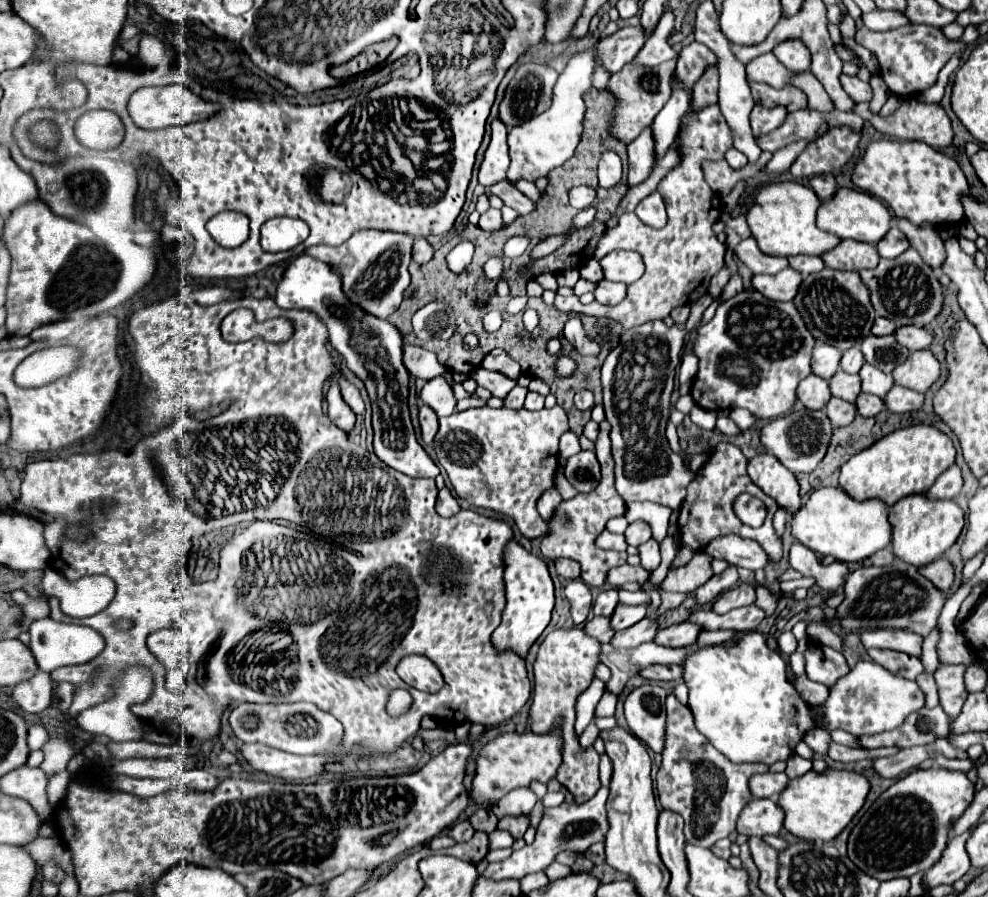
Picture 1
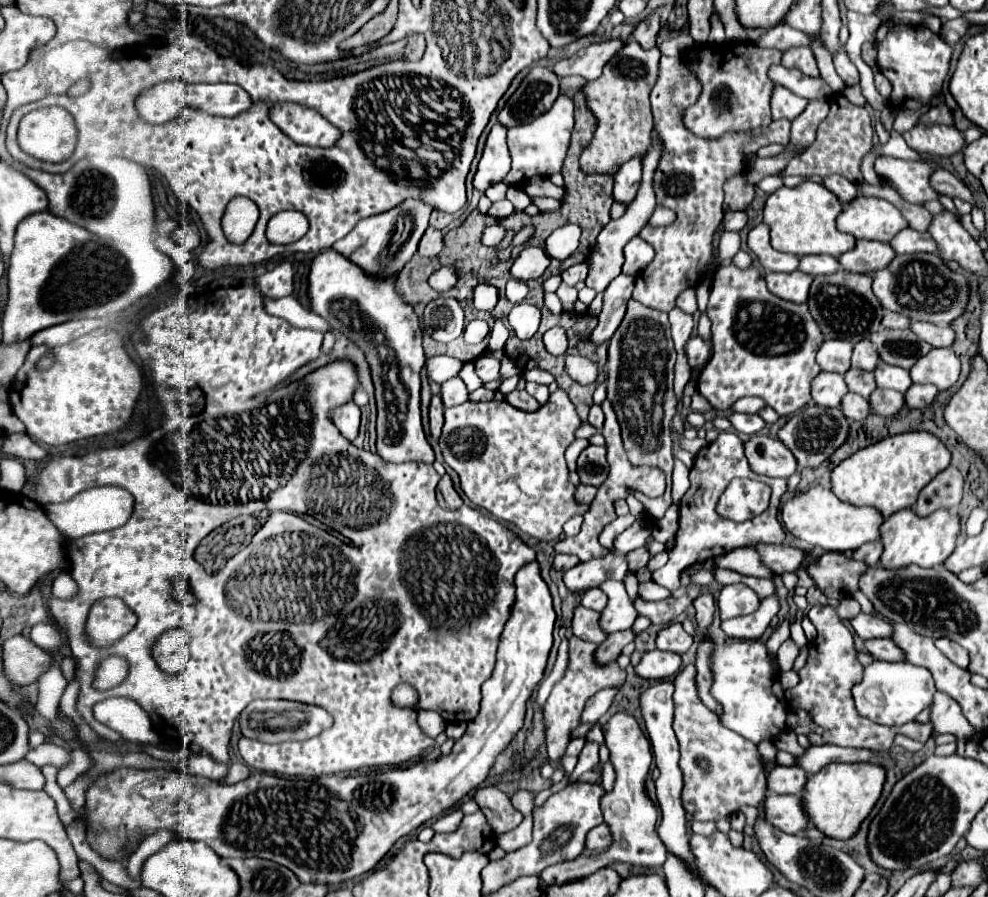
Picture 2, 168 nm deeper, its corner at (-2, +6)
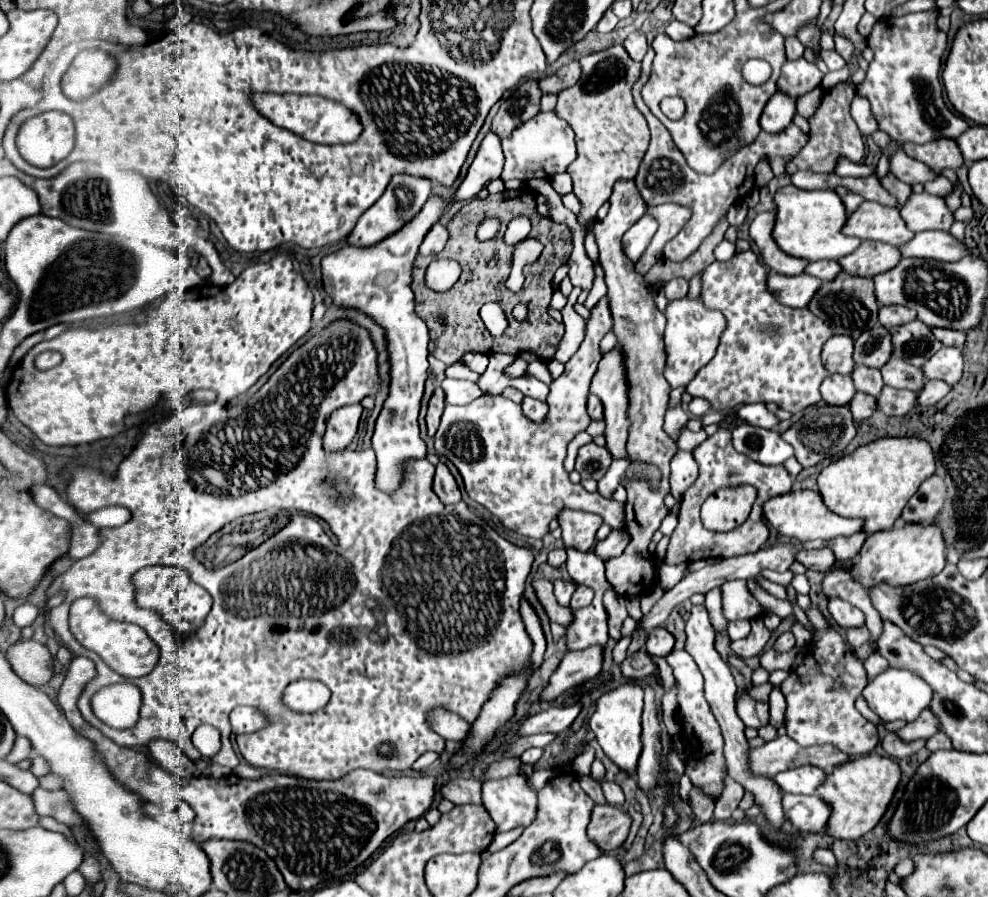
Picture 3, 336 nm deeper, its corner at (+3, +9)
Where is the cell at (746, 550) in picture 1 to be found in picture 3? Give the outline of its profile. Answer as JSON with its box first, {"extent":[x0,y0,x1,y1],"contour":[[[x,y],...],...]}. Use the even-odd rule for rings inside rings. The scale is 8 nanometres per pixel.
{"extent":[797,548,837,572],"contour":[[[819,548],[819,550],[805,550],[801,552],[801,556],[797,556],[797,560],[807,566],[809,570],[821,570],[827,572],[833,568],[833,564],[837,562],[835,554],[829,548]]]}

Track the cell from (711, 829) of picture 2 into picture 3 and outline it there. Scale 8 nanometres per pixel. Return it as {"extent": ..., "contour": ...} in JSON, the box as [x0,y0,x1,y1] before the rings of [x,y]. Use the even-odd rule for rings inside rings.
{"extent":[689,786,717,822],"contour":[[[693,786],[693,790],[689,792],[689,806],[691,806],[691,810],[693,810],[693,814],[697,816],[699,822],[711,820],[713,808],[715,808],[715,800],[717,798],[711,798],[711,796],[705,798],[705,794],[699,792],[697,786]]]}

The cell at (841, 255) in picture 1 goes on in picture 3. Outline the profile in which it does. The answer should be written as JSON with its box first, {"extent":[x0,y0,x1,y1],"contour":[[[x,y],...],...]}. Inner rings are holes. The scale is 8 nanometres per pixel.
{"extent":[839,240,901,278],"contour":[[[865,240],[857,252],[839,260],[841,268],[853,276],[875,278],[891,268],[895,268],[901,260],[901,252],[889,244]]]}

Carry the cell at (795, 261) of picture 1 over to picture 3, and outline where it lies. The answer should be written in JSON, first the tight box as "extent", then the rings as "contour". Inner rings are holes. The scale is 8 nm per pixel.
{"extent":[805,260,841,282],"contour":[[[819,260],[819,262],[811,262],[805,272],[809,276],[815,276],[815,278],[821,278],[823,282],[831,282],[835,280],[835,276],[841,272],[841,266],[837,260]]]}

